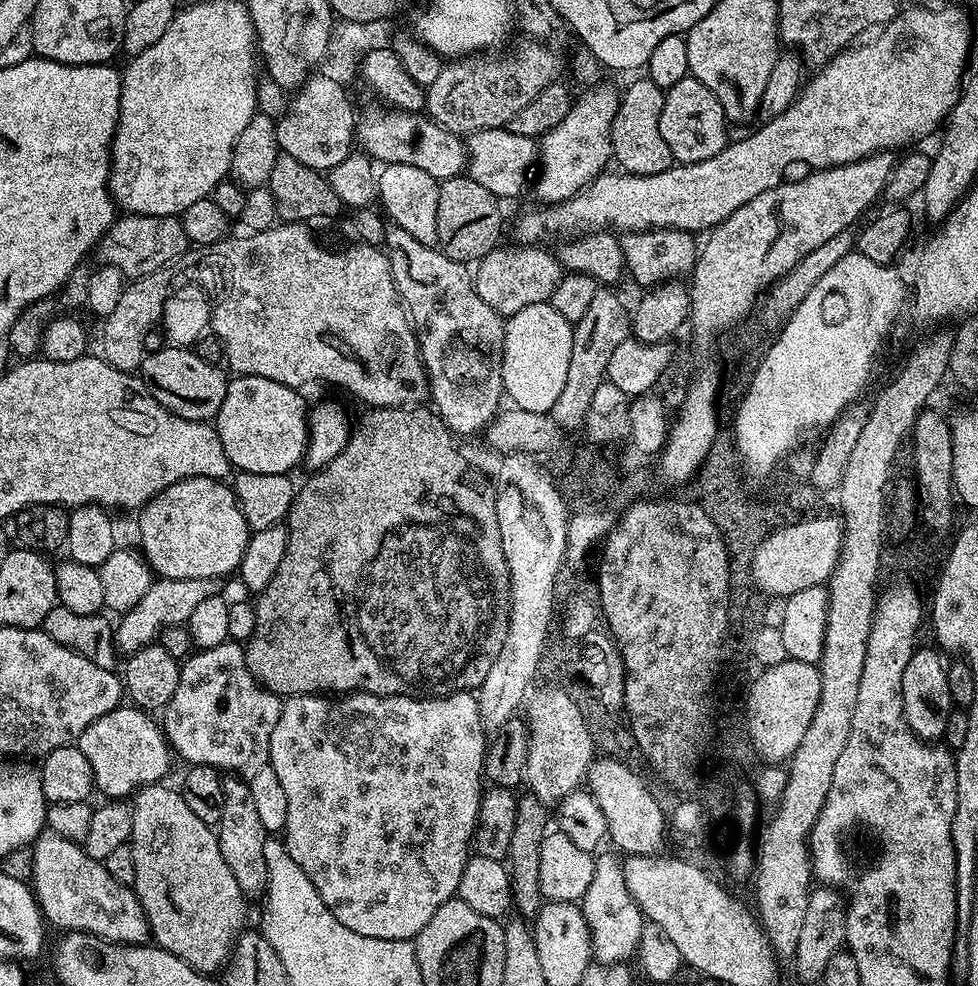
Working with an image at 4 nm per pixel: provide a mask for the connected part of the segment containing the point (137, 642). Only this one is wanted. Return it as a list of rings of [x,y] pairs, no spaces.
[[[156,578],[153,579],[149,590],[143,595],[142,600],[138,602],[129,612],[123,613],[119,617],[116,629],[116,646],[121,653],[131,654],[140,648],[145,648],[147,644],[153,643],[159,637],[163,629],[174,626],[175,624],[187,625],[190,614],[194,614],[194,609],[206,598],[221,595],[221,581],[219,579],[211,580],[210,578]]]

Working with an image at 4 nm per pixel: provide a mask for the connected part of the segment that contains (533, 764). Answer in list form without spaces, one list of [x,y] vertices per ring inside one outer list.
[[[559,687],[544,688],[540,696],[529,695],[524,714],[527,714],[530,726],[524,782],[526,786],[528,784],[531,795],[538,797],[546,806],[554,806],[579,789],[595,759],[596,743],[581,710],[568,692]]]

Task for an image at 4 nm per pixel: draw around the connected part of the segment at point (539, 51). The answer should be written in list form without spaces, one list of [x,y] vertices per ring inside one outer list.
[[[524,38],[513,52],[508,52],[505,56],[471,54],[445,63],[442,74],[438,74],[436,81],[426,89],[424,94],[427,119],[440,124],[447,132],[457,134],[471,134],[478,130],[505,127],[508,120],[514,118],[514,114],[518,114],[522,106],[526,106],[526,102],[531,102],[538,95],[538,90],[546,90],[546,86],[557,83],[561,79],[560,71],[563,68],[565,71],[566,68],[565,57],[563,60],[554,49],[548,47],[552,46],[533,38]]]

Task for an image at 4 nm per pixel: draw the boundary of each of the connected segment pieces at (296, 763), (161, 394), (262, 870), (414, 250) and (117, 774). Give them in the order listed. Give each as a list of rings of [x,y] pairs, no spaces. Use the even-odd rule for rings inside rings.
[[[471,691],[432,694],[427,698],[414,696],[379,696],[369,692],[353,692],[333,698],[328,694],[315,696],[290,696],[282,703],[282,714],[274,734],[270,734],[268,763],[274,768],[282,787],[286,790],[287,815],[282,831],[284,845],[290,850],[290,858],[306,870],[306,878],[314,882],[314,890],[322,894],[322,902],[342,922],[350,926],[354,934],[366,934],[366,938],[415,941],[416,935],[434,918],[438,906],[453,899],[460,891],[462,870],[470,855],[470,845],[476,835],[476,819],[480,809],[486,751],[486,729],[480,717],[480,701]]]
[[[163,346],[157,352],[149,351],[144,357],[144,361],[139,366],[138,375],[144,381],[146,390],[152,392],[152,396],[166,410],[170,410],[176,416],[181,416],[187,420],[203,420],[205,422],[215,421],[218,410],[222,406],[222,398],[226,398],[229,377],[224,376],[223,367],[215,368],[208,360],[203,360],[198,353],[192,352],[188,346]]]
[[[235,774],[225,775],[222,779],[222,818],[215,829],[218,846],[222,850],[222,859],[230,866],[230,874],[238,878],[238,886],[246,894],[263,893],[266,882],[266,858],[262,849],[270,838],[267,828],[262,826],[261,816],[254,806],[251,786],[247,779]]]
[[[395,226],[389,227],[385,234],[384,252],[391,262],[392,277],[395,280],[396,288],[399,290],[400,299],[403,301],[405,308],[408,310],[409,319],[416,329],[416,340],[420,343],[420,363],[424,365],[424,371],[428,378],[430,387],[430,400],[434,405],[435,411],[441,418],[444,419],[444,424],[450,429],[457,437],[472,436],[475,432],[483,433],[488,425],[492,423],[496,413],[501,411],[502,403],[500,399],[505,399],[505,391],[502,380],[502,361],[503,361],[503,338],[504,338],[504,325],[503,317],[500,317],[492,307],[488,306],[482,298],[478,298],[475,290],[475,279],[471,269],[457,260],[450,259],[448,255],[441,252],[440,249],[433,245],[419,243],[412,234],[407,234],[406,230],[397,228]]]
[[[119,706],[102,714],[82,730],[78,746],[90,762],[92,782],[104,798],[128,798],[147,784],[159,784],[172,768],[174,753],[164,729],[151,720],[147,711],[135,706]]]

